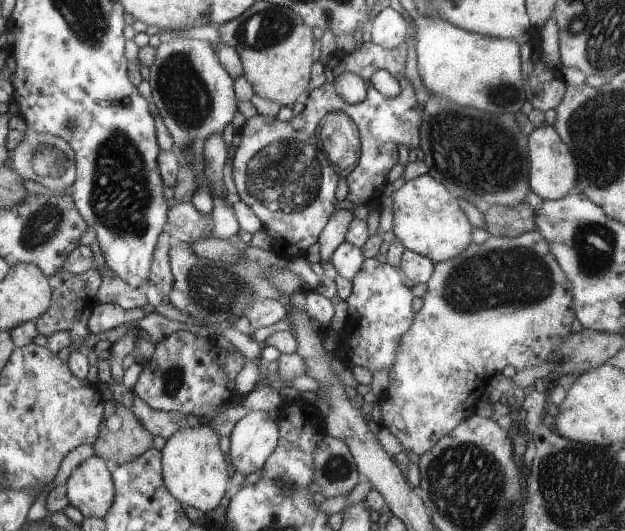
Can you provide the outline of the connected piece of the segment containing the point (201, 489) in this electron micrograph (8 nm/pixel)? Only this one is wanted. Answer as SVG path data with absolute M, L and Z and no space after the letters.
M196 424L187 429L177 430L167 438L161 450L161 461L165 485L182 506L196 507L202 512L218 507L226 494L230 480L226 456L218 446L218 434L210 425Z

